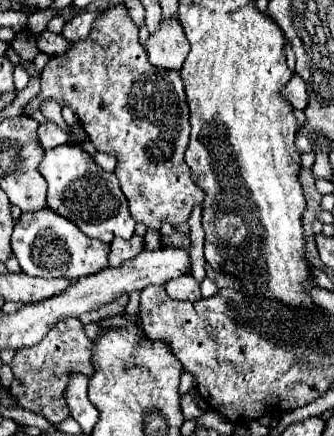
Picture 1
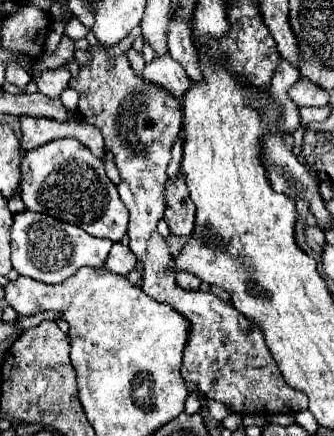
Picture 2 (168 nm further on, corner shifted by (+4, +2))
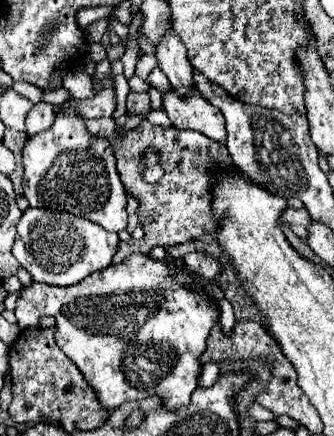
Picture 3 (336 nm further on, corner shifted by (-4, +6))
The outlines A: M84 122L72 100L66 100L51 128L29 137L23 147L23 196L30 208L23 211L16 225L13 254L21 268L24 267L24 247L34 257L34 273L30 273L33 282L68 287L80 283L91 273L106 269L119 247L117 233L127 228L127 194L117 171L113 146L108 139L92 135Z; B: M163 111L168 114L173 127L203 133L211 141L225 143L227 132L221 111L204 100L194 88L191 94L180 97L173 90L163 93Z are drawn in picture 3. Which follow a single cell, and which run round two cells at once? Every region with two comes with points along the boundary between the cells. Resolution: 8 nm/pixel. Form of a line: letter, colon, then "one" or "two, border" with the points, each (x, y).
A: two, border (30, 208), (40, 207), (70, 212), (88, 218), (106, 230), (116, 233)
B: one

